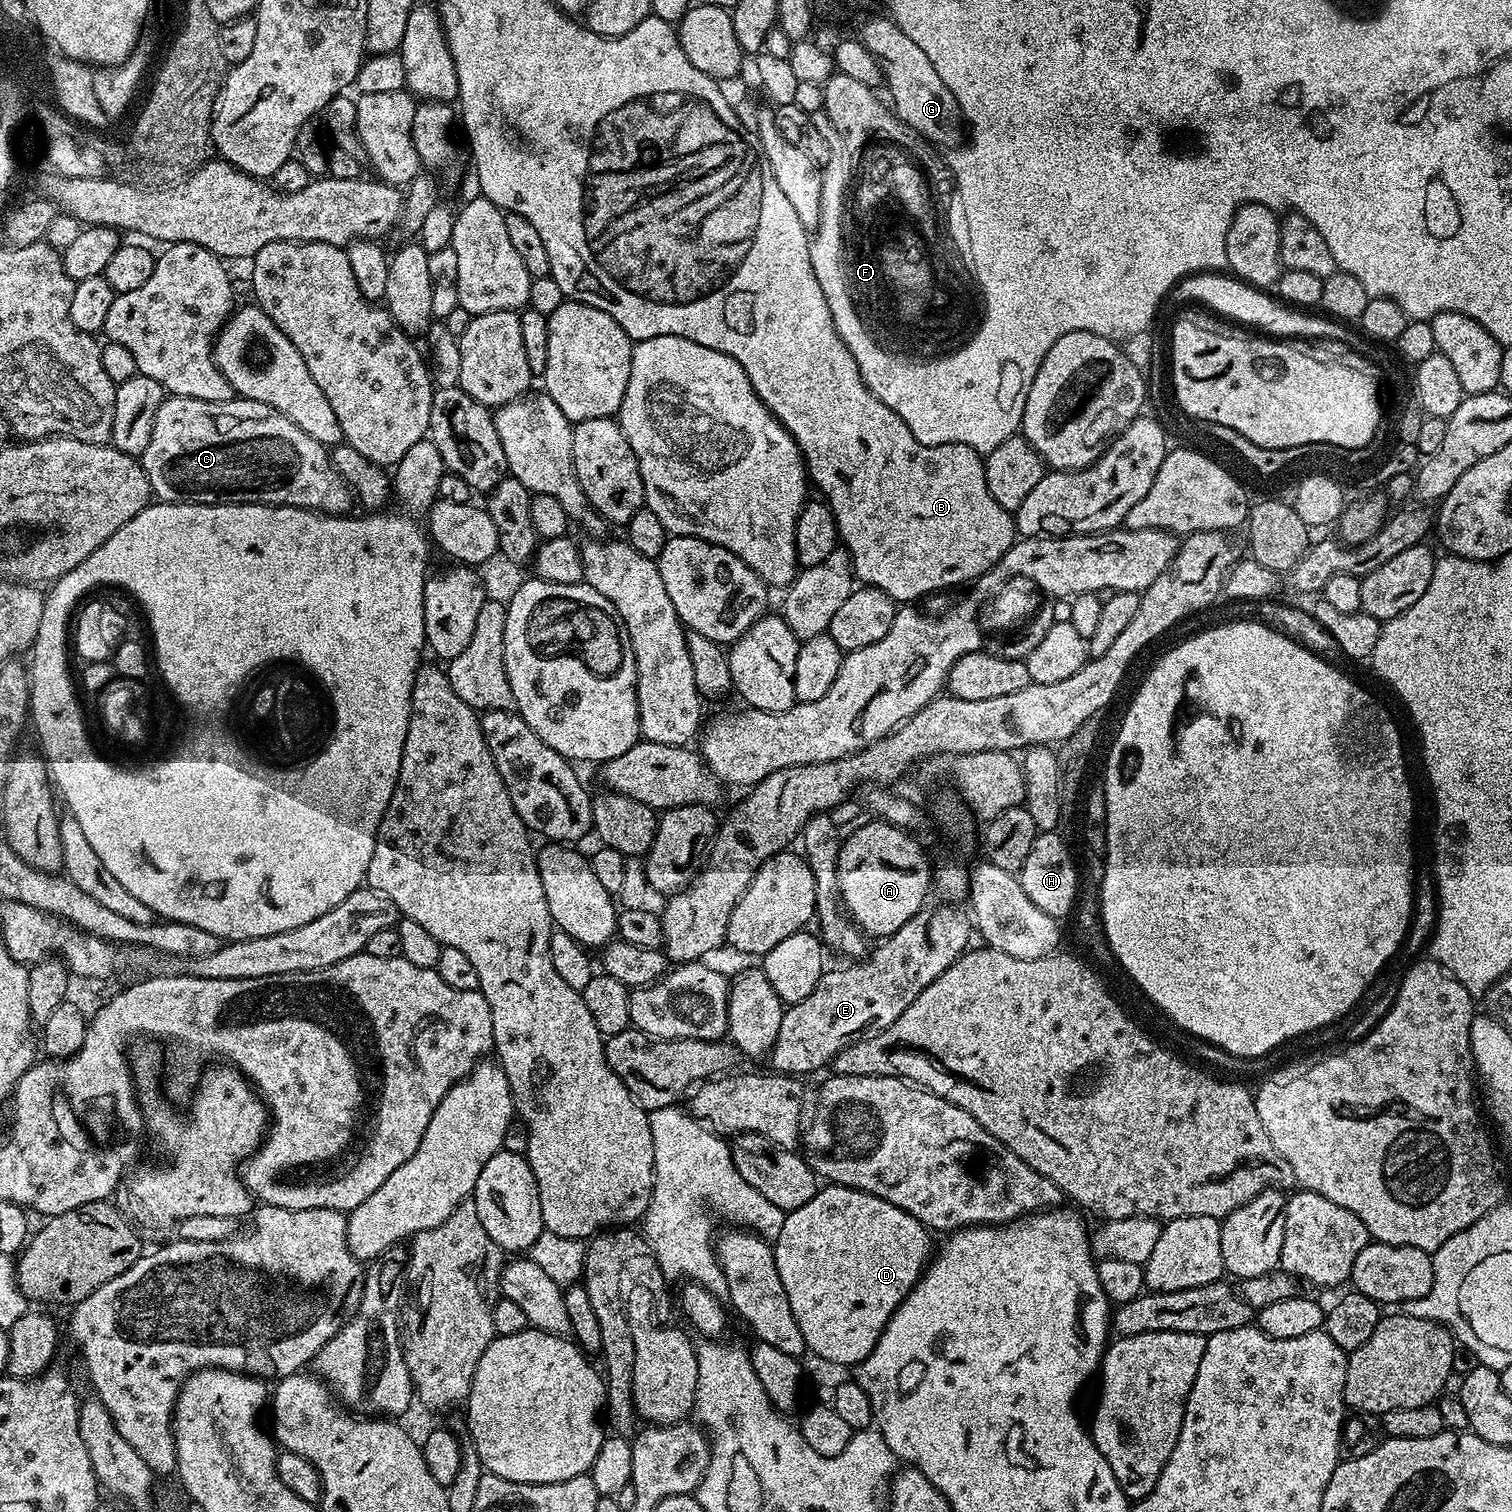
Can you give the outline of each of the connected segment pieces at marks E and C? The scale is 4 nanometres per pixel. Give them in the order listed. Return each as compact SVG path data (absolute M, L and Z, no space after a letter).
M941 903L941 908L925 907L906 926L881 939L864 962L848 962L845 968L825 971L818 986L802 1002L785 1007L782 1026L770 1053L777 1073L803 1077L803 1072L826 1068L839 1052L865 1035L873 1036L898 1022L898 1014L938 978L969 947L974 925L969 913Z
M169 395L162 402L162 406L158 406L158 414L154 414L154 428L142 463L146 478L152 487L153 497L165 504L289 504L292 508L307 508L309 512L320 512L331 509L328 508L331 504L348 504L354 500L353 489L340 477L338 470L332 467L329 449L314 442L310 434L298 430L298 426L294 426L290 418L278 414L278 410L274 410L274 406L266 406L266 402L254 402L243 398L233 398L226 402L206 402L198 398Z

